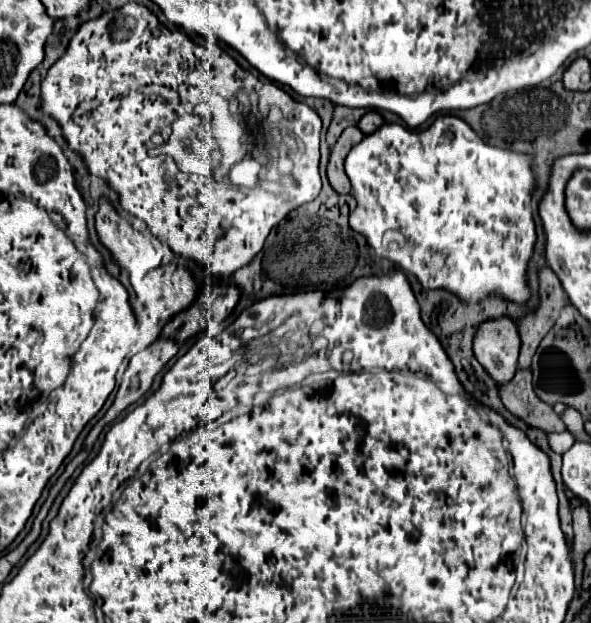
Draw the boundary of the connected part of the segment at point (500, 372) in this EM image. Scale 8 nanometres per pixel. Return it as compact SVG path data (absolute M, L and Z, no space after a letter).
M508 316L484 320L476 328L474 356L488 368L488 374L496 382L510 380L518 366L520 338L516 322Z

